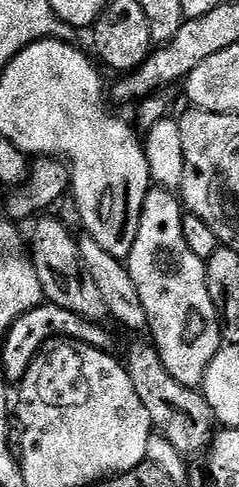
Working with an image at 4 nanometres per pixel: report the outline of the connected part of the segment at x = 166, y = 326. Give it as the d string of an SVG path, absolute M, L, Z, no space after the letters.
M150 187L143 202L139 230L135 236L135 246L131 246L127 267L131 279L139 289L139 298L143 298L143 310L147 310L148 335L153 335L151 343L156 348L167 374L171 374L171 378L175 378L175 382L183 386L200 389L207 368L222 348L223 337L221 317L217 315L215 302L211 302L211 290L207 290L205 261L199 258L199 254L191 254L187 238L183 238L185 218L186 213L180 199L170 189Z

